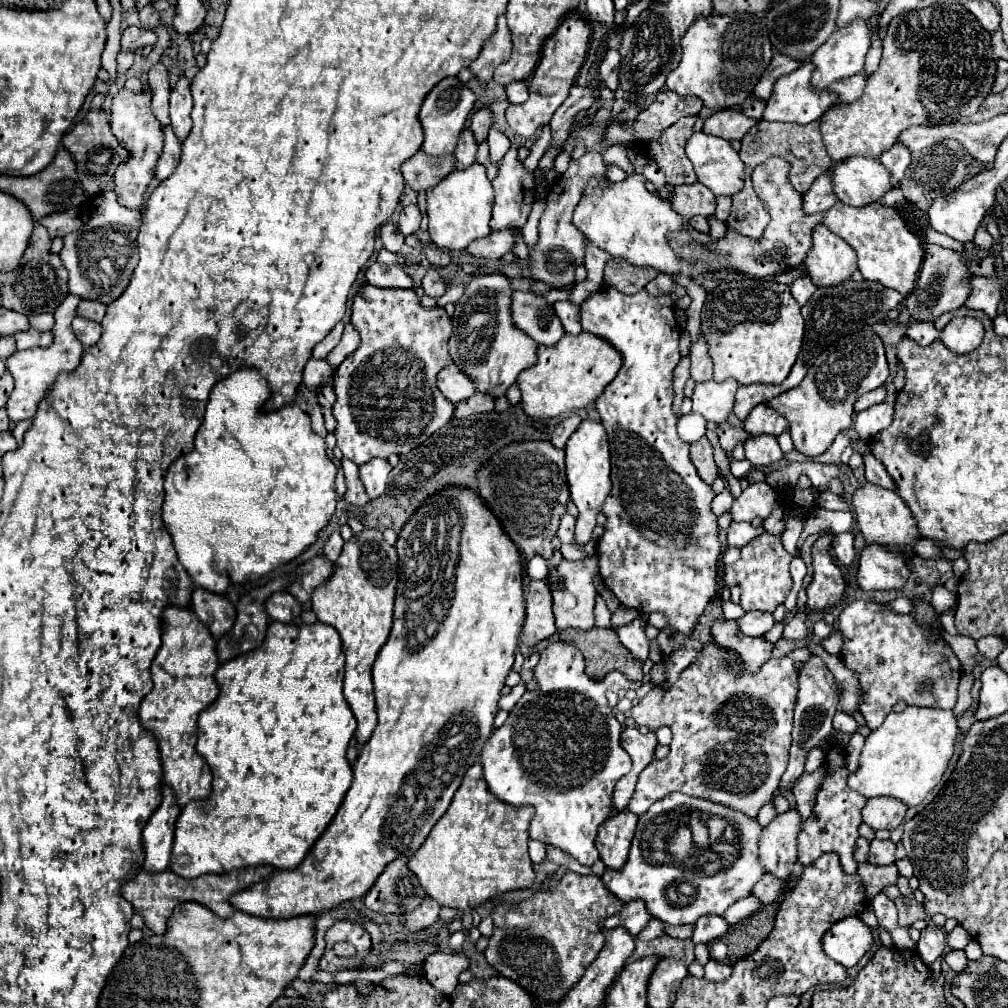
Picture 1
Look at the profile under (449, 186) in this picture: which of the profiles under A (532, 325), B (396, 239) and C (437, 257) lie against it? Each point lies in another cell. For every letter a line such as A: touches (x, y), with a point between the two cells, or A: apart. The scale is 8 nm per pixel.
A: apart
B: apart
C: touches (441, 248)

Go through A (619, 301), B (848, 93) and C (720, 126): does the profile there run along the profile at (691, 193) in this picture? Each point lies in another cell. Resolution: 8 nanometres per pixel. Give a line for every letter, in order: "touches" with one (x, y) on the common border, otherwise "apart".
A: apart
B: apart
C: apart

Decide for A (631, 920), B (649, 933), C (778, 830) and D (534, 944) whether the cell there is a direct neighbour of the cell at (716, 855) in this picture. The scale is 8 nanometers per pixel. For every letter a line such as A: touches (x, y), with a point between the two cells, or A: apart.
A: touches (644, 905)
B: touches (659, 919)
C: touches (758, 852)
D: touches (609, 891)

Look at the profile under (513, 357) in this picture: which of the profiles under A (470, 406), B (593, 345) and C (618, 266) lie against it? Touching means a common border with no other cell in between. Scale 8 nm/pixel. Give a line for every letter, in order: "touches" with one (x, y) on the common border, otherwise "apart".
A: touches (487, 394)
B: touches (530, 366)
C: apart

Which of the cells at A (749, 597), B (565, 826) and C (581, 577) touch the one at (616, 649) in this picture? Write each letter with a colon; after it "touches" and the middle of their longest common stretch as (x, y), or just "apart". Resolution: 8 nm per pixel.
A: apart
B: touches (584, 665)
C: touches (577, 628)

